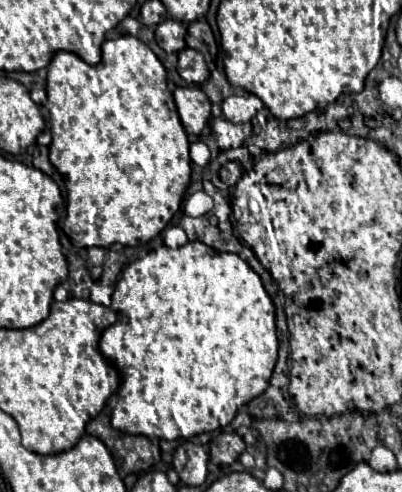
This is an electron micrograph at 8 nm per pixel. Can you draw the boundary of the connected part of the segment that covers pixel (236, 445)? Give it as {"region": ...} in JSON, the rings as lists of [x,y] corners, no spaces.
{"region":[[[229,431],[229,433],[219,433],[211,443],[209,443],[209,447],[211,447],[211,461],[215,463],[215,465],[231,465],[233,461],[237,461],[239,459],[239,455],[245,451],[245,443],[243,443],[243,439],[237,435],[237,433],[233,433],[233,431]]]}

